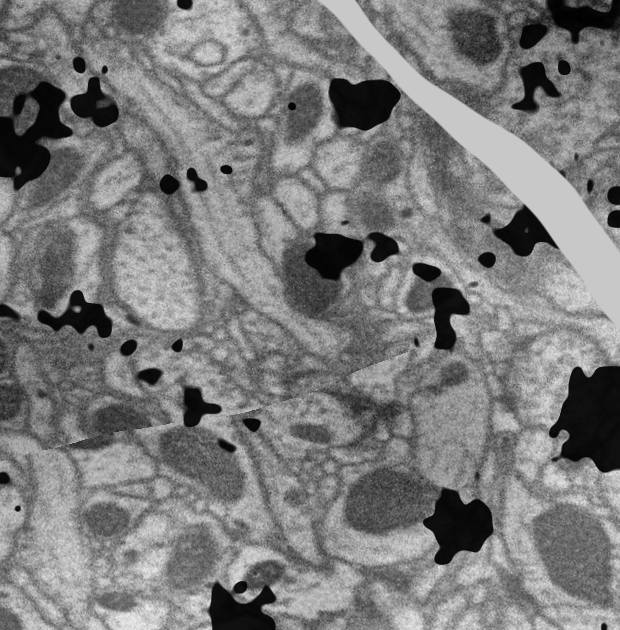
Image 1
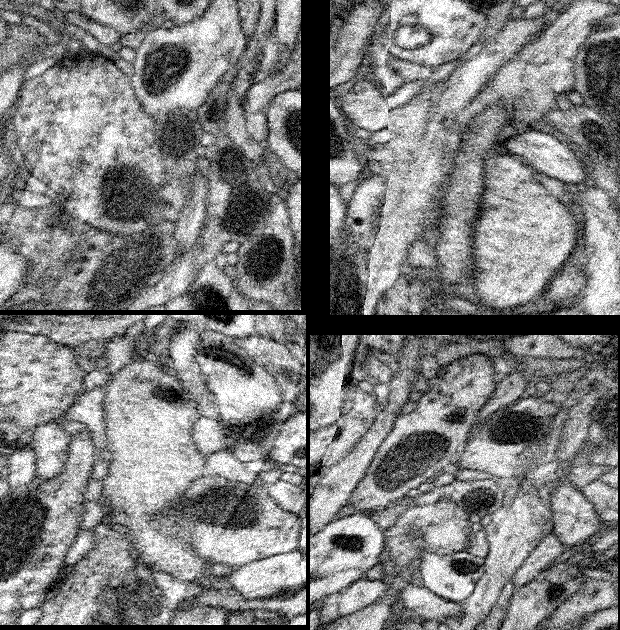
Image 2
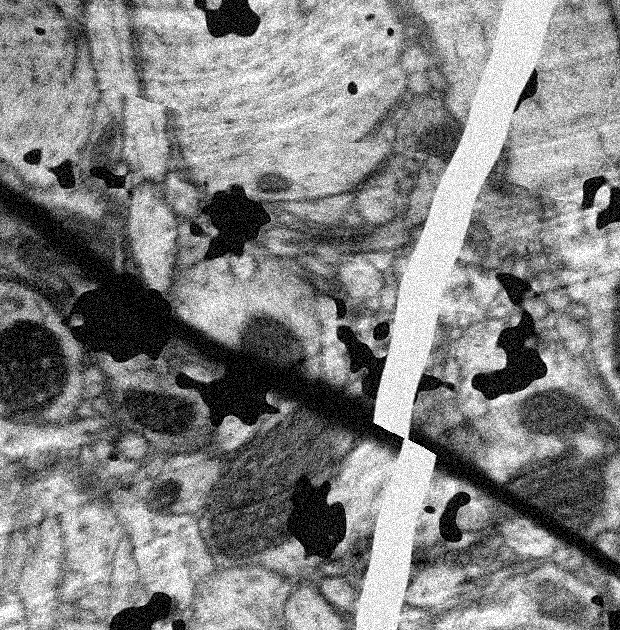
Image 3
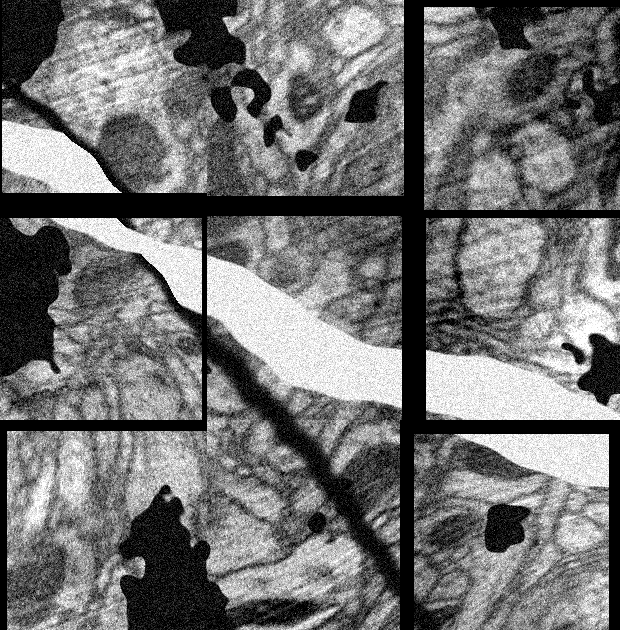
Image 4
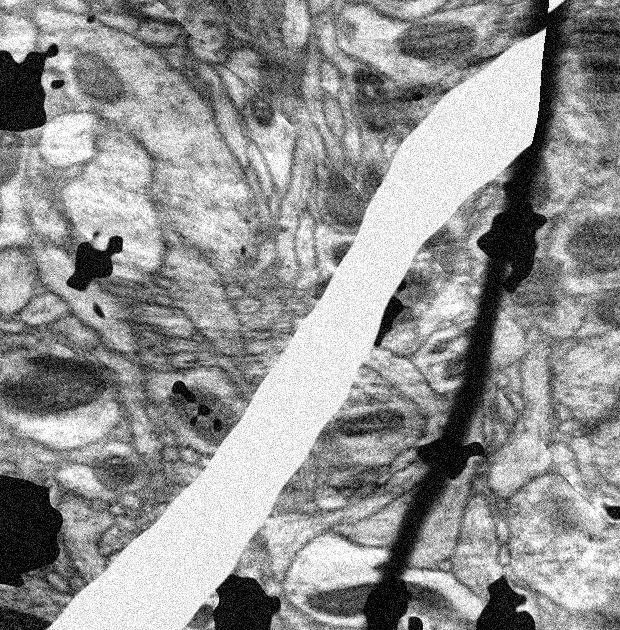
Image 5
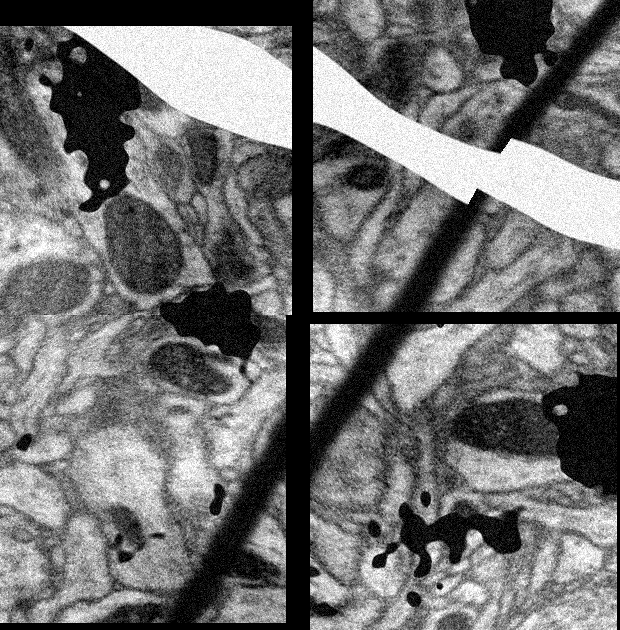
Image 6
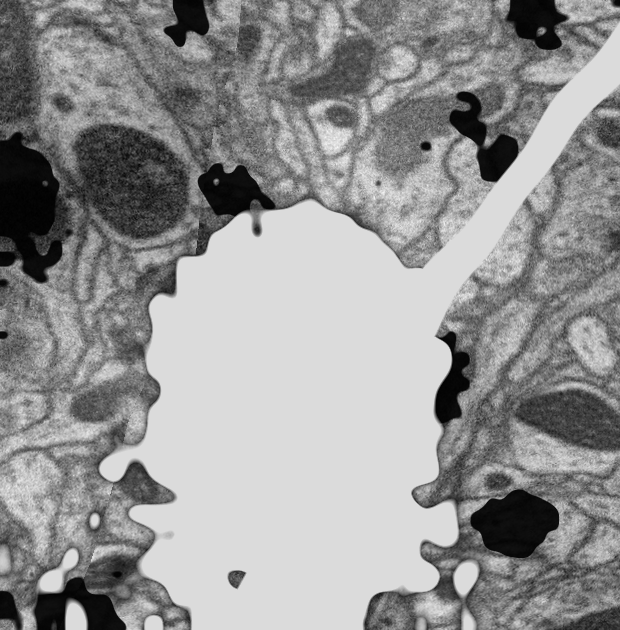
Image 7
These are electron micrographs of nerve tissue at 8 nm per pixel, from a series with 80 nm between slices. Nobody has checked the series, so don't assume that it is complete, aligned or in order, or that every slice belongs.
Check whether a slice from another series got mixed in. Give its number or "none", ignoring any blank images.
3

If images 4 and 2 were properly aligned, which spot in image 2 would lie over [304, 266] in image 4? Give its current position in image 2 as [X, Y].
[356, 281]

